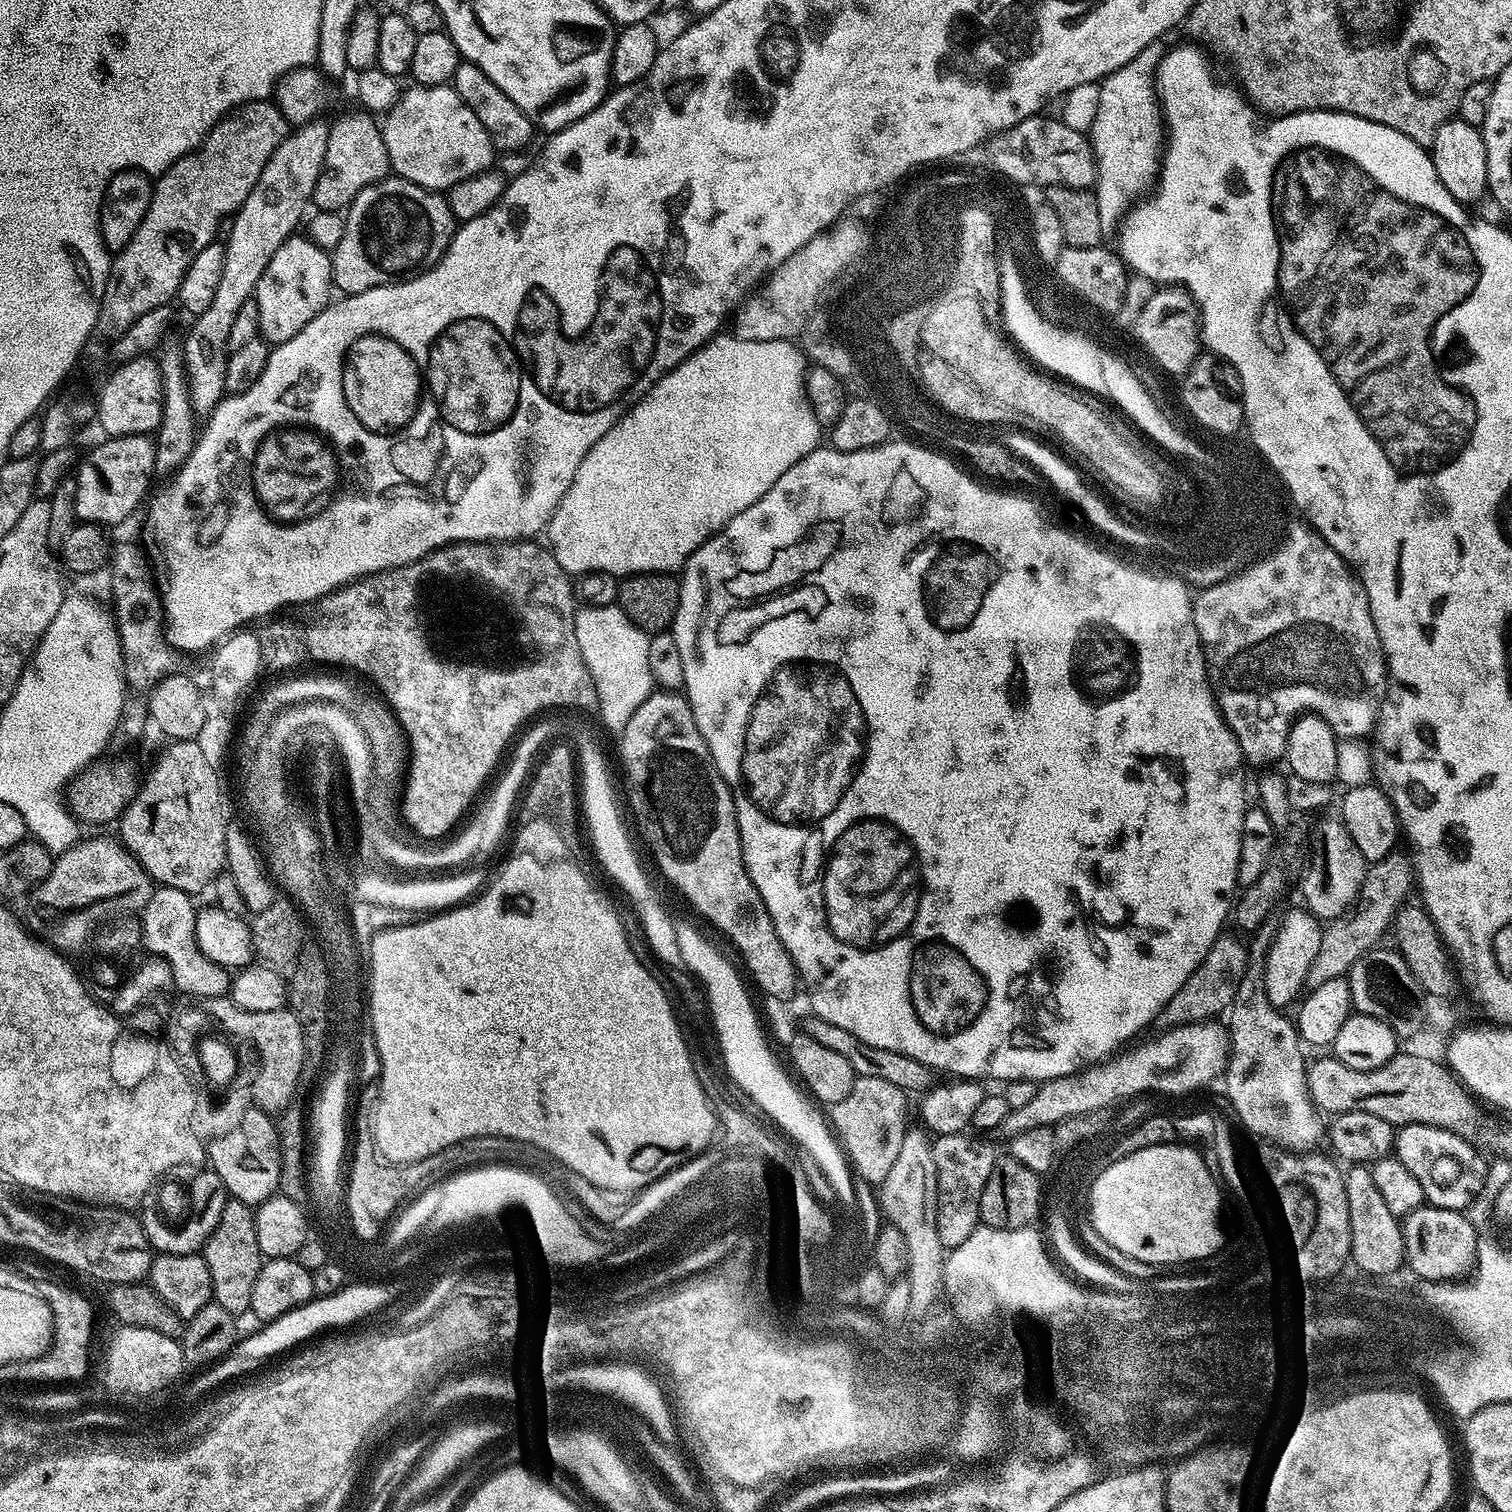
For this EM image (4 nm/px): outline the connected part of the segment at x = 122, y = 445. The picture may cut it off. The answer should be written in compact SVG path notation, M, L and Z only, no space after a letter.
M151 435L113 436L103 441L88 457L81 459L76 481L77 521L109 526L120 524L148 492L148 483L154 480L156 445Z

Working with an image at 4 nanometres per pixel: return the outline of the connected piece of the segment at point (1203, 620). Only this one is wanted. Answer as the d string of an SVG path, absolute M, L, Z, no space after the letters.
M1293 527L1289 531L1288 540L1291 547L1279 552L1279 556L1261 564L1261 568L1256 568L1255 571L1238 573L1216 585L1201 587L1197 591L1198 594L1195 593L1192 602L1194 626L1200 635L1200 645L1204 647L1204 663L1208 666L1208 683L1212 686L1216 707L1228 723L1229 730L1236 735L1236 741L1240 743L1240 753L1249 765L1272 764L1276 759L1281 759L1288 745L1288 732L1292 729L1292 721L1305 714L1321 716L1334 730L1337 738L1367 737L1376 727L1380 707L1385 694L1388 693L1388 665L1384 659L1384 647L1378 638L1378 630L1374 626L1374 618L1370 614L1366 590L1348 563L1324 541L1323 536L1311 527L1303 527Z

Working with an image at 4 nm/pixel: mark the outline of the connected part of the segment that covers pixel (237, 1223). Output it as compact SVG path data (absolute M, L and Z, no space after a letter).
M229 1198L226 1206L222 1206L222 1218L218 1218L218 1226L214 1226L210 1238L203 1246L202 1255L206 1266L210 1266L214 1303L235 1317L250 1309L254 1278L258 1278L262 1263L255 1211L242 1201Z

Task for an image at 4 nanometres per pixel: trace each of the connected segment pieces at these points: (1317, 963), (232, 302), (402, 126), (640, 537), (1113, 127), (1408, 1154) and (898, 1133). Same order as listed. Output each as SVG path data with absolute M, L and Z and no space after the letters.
M1397 850L1382 858L1376 864L1369 864L1368 873L1362 882L1362 890L1356 896L1356 903L1344 915L1331 921L1324 928L1322 946L1318 946L1318 958L1310 965L1310 974L1304 979L1305 989L1311 990L1324 985L1339 976L1347 977L1353 966L1373 948L1391 929L1397 910L1409 899L1408 891L1414 888L1414 869L1411 859Z
M317 118L289 131L278 150L270 154L266 170L262 170L258 182L254 182L254 190L250 190L244 205L231 217L232 229L228 232L228 240L226 239L226 266L222 266L218 290L209 308L191 321L192 329L184 340L182 367L188 377L190 402L197 417L211 416L226 395L224 383L230 355L230 326L238 315L242 302L255 297L258 278L262 278L266 266L270 266L270 258L274 258L278 246L282 246L282 242L286 242L305 219L304 207L309 207L312 191L326 158L329 125L322 121L323 119Z
M446 84L429 88L411 87L405 87L401 91L396 105L386 113L382 120L386 154L391 171L403 180L409 180L418 186L433 190L453 188L455 184L474 174L489 171L493 167L492 155L494 155L491 136L474 114L474 110L466 102L462 102L455 87Z
M734 334L724 335L713 336L704 347L686 357L678 367L671 368L585 454L584 460L574 474L574 482L570 482L566 494L558 502L552 520L546 529L550 551L558 563L564 567L565 572L569 574L609 572L611 576L623 578L635 576L637 572L671 573L673 570L683 569L690 557L707 540L711 540L717 532L722 532L734 517L742 514L742 510L754 506L754 502L758 502L758 498L762 498L762 494L766 494L766 490L770 490L770 486L774 486L774 482L778 482L778 478L782 478L782 474L786 474L786 470L790 470L790 466L802 462L802 458L806 458L811 452L821 447L820 432L822 432L822 426L814 418L814 410L804 393L806 375L804 353L788 340L754 342L753 340L740 340Z
M1147 44L1126 66L1114 70L1098 84L1101 98L1090 129L1090 141L1096 159L1094 191L1098 214L1106 230L1115 229L1133 205L1157 183L1162 167L1166 125L1157 91L1157 72L1166 51L1162 45Z
M1421 1124L1403 1125L1396 1134L1394 1155L1418 1182L1422 1182L1424 1199L1431 1207L1464 1210L1484 1191L1489 1161L1472 1145L1458 1138L1458 1134L1450 1134L1450 1130Z
M857 1075L854 1086L842 1102L831 1105L830 1124L846 1153L854 1172L866 1183L878 1186L890 1174L898 1150L902 1150L902 1138L909 1131L909 1093L885 1079Z

